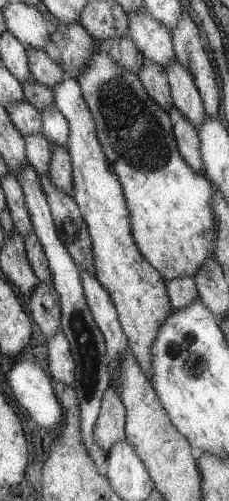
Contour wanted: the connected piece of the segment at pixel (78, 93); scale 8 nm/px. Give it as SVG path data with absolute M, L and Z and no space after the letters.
M65 77L60 84L54 85L54 102L69 124L69 141L67 151L72 161L73 191L72 198L79 206L81 215L85 220L88 232L92 239L92 254L94 259L96 278L99 283L109 293L111 301L118 313L119 323L126 335L129 349L135 356L140 368L144 371L147 379L152 381L152 345L156 338L156 333L161 324L170 316L173 311L167 290L166 283L161 274L141 255L137 244L132 236L130 213L124 196L124 191L113 171L111 162L108 161L102 145L99 143L96 134L96 123L94 115L84 100L82 89L76 79Z

